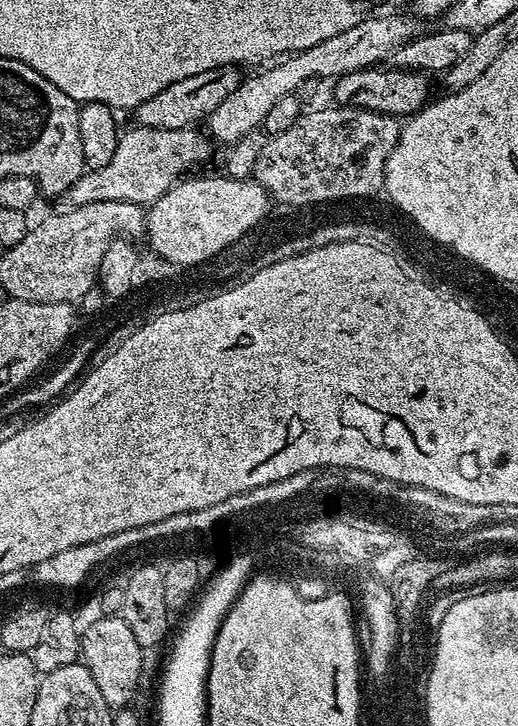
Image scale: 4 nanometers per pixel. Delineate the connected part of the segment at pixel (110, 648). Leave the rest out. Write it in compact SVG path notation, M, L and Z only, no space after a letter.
M97 615L97 620L80 633L80 660L86 670L90 670L90 678L98 686L102 698L106 698L109 708L124 710L133 703L136 692L142 688L140 675L144 672L145 649L134 638L130 626L126 626L123 615Z

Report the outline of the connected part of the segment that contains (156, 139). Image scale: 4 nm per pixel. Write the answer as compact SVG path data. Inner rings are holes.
M132 126L129 132L121 131L116 141L114 158L110 158L110 163L102 166L102 170L85 171L84 175L78 178L78 182L74 182L74 186L70 186L70 190L64 193L63 203L66 202L68 208L86 206L90 202L134 202L141 206L150 206L155 200L162 198L162 194L180 183L182 178L195 173L199 164L204 164L211 158L213 141L203 131L200 133L200 130L196 126L178 130Z

